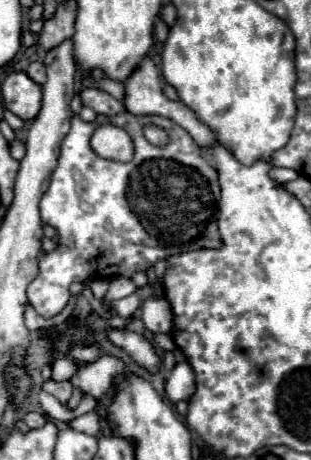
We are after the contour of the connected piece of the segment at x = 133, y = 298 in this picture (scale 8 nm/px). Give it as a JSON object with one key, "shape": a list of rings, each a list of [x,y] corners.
{"shape":[[[131,294],[131,296],[123,298],[123,300],[113,302],[113,304],[111,304],[111,306],[107,306],[107,308],[115,308],[115,310],[119,312],[119,316],[131,316],[131,314],[135,314],[135,312],[137,312],[139,304],[141,304],[141,300],[137,298],[137,294]]]}

